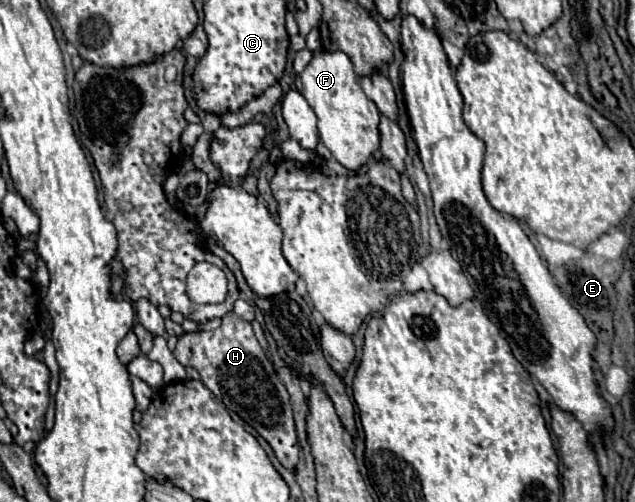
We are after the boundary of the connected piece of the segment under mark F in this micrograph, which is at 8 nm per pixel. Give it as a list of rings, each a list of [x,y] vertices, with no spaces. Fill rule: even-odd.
[[[342,51],[314,53],[312,61],[300,75],[302,95],[318,117],[318,133],[322,143],[332,151],[334,159],[346,169],[358,169],[368,163],[372,153],[380,147],[378,135],[378,107],[364,95],[360,79],[352,69],[350,59]]]

